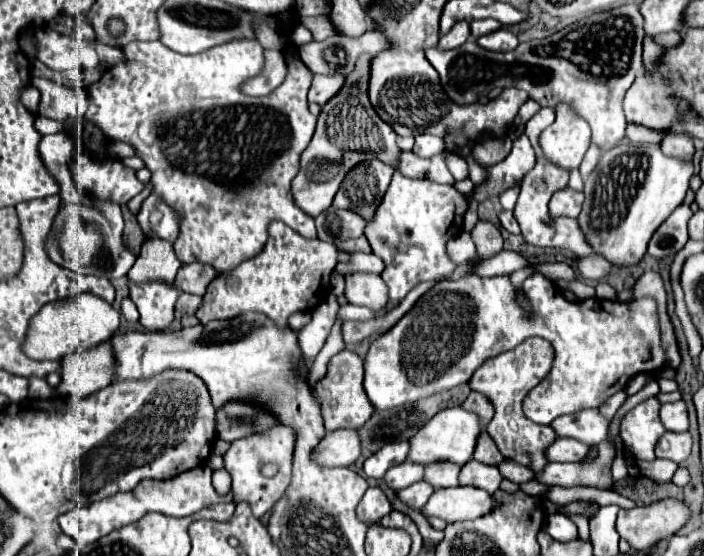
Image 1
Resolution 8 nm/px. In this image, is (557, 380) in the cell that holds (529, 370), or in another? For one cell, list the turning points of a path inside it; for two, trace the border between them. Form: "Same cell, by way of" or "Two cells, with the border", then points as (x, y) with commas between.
Two cells, with the border (553, 350), (554, 358), (548, 376), (545, 376), (545, 378), (541, 380), (541, 383), (537, 387), (534, 387), (525, 398)

